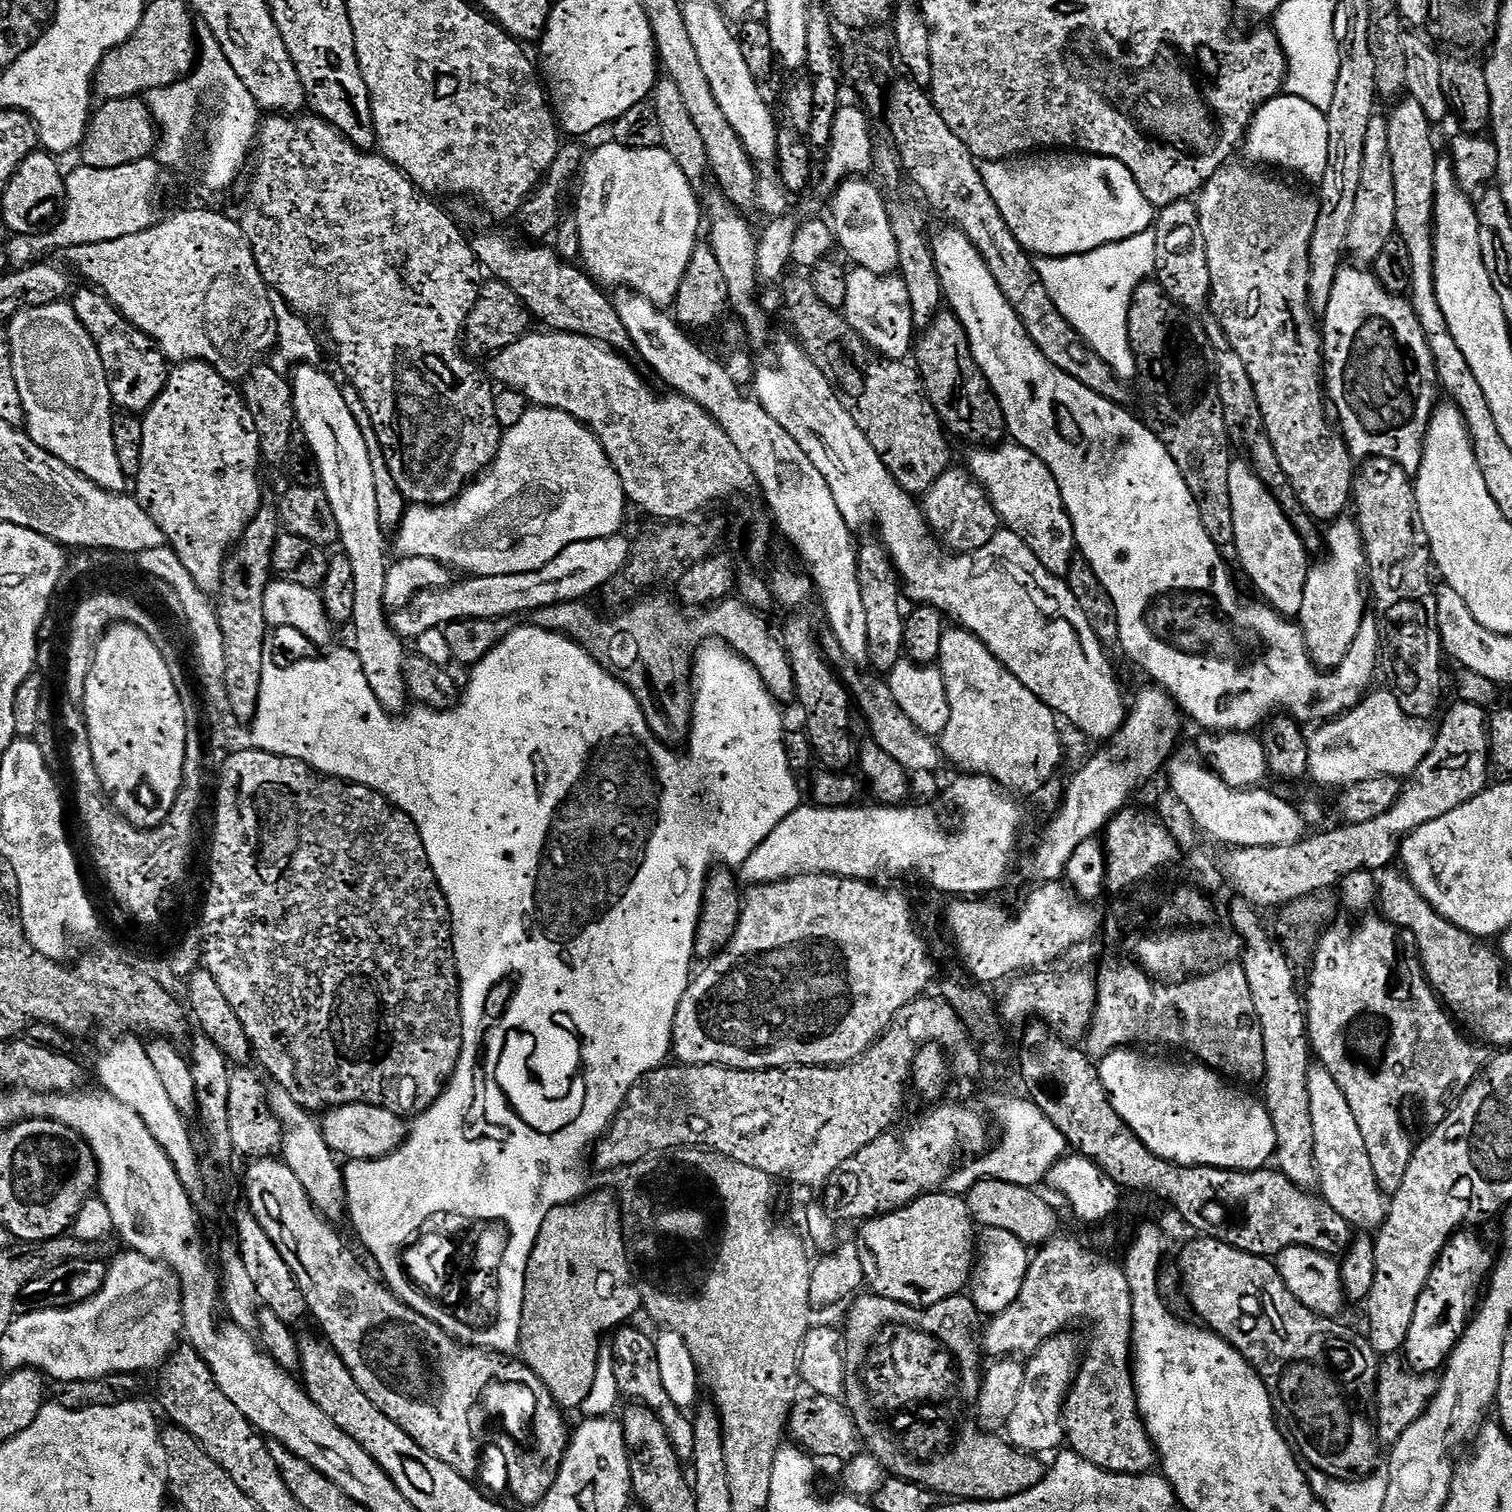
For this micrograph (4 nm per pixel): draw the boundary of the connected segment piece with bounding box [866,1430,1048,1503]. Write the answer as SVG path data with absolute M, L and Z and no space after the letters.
M986 1430L979 1435L967 1436L955 1454L943 1456L943 1459L937 1459L931 1464L909 1463L908 1460L898 1457L897 1447L890 1436L886 1432L873 1435L870 1444L876 1444L867 1445L867 1453L874 1456L891 1477L917 1482L942 1498L975 1503L1009 1500L1040 1484L1048 1469L1043 1464L1043 1459L1021 1452L1005 1437L998 1437Z

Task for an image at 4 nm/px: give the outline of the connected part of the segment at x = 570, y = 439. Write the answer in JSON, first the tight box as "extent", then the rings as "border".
{"extent":[394,406,626,578],"border":[[[532,406],[523,414],[517,425],[507,429],[501,435],[500,449],[492,462],[492,467],[487,469],[475,482],[469,483],[468,487],[452,503],[435,506],[418,504],[405,511],[399,528],[395,529],[394,532],[397,552],[395,555],[400,558],[407,556],[410,558],[430,558],[434,562],[445,564],[449,570],[455,570],[457,573],[459,573],[458,571],[464,572],[460,574],[467,574],[472,578],[497,576],[498,574],[526,574],[530,570],[538,570],[542,566],[546,566],[546,562],[554,562],[554,558],[558,558],[558,554],[562,554],[562,550],[566,550],[566,546],[574,546],[574,542],[586,542],[594,538],[617,535],[623,529],[620,527],[624,524],[624,506],[626,507],[626,497],[622,482],[618,478],[610,458],[602,450],[596,435],[582,422],[570,418],[570,414],[566,414],[562,410]]]}

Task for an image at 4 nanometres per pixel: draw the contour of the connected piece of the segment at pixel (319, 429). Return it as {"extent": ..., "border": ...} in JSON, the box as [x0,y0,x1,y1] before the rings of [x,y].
{"extent":[290,365,410,714],"border":[[[297,365],[291,373],[290,381],[297,427],[301,435],[307,438],[319,464],[320,484],[338,522],[338,544],[353,567],[354,610],[350,624],[351,627],[356,627],[356,657],[362,662],[366,682],[370,682],[370,690],[374,690],[381,706],[393,714],[403,713],[410,704],[404,677],[406,644],[391,628],[384,607],[390,559],[388,560],[388,552],[384,549],[386,529],[381,526],[378,518],[374,470],[366,442],[346,405],[343,389],[323,369]]]}

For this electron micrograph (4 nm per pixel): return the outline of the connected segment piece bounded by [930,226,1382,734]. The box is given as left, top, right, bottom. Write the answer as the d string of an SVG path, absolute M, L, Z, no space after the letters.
M944 226L944 229L937 236L935 233L931 237L930 243L932 253L936 259L938 278L942 282L947 307L952 315L958 317L962 322L962 326L970 338L974 358L978 362L978 366L982 366L982 374L986 374L986 378L1004 411L1004 417L1008 423L1008 436L1015 443L1033 452L1038 458L1042 458L1042 462L1046 462L1050 474L1054 474L1054 478L1058 482L1058 490L1062 490L1062 502L1066 506L1066 510L1070 514L1070 522L1074 526L1079 555L1088 561L1090 571L1100 580L1100 585L1104 587L1106 594L1110 594L1110 598L1118 610L1119 647L1124 648L1125 654L1138 667L1144 668L1145 674L1152 679L1149 681L1155 682L1163 688L1187 715L1189 712L1204 727L1204 730L1211 730L1216 734L1222 732L1251 733L1256 730L1252 728L1258 727L1257 729L1259 729L1269 717L1281 710L1300 722L1306 722L1306 720L1327 722L1344 715L1354 705L1359 704L1369 689L1373 687L1372 675L1376 672L1376 663L1379 662L1380 656L1382 660L1381 625L1376 620L1375 622L1372 621L1372 618L1365 619L1364 625L1356 635L1355 645L1348 651L1346 658L1340 665L1333 667L1331 670L1318 668L1312 660L1312 655L1308 652L1306 638L1299 623L1293 622L1287 616L1280 615L1279 612L1275 612L1266 603L1257 602L1255 604L1254 601L1240 596L1235 582L1232 581L1231 574L1228 573L1231 572L1230 565L1218 554L1214 542L1210 542L1210 534L1206 534L1206 526L1202 526L1198 506L1194 502L1178 466L1174 466L1174 458L1170 458L1167 444L1162 443L1148 429L1148 425L1144 423L1143 419L1136 417L1135 420L1127 412L1129 410L1127 407L1117 406L1112 401L1107 400L1106 397L1099 396L1097 392L1082 386L1082 382L1070 378L1070 374L1058 370L1058 366L1054 366L1048 361L1046 354L1042 354L1042 350L1038 350L1038 346L1034 346L1034 342L1026 334L1026 326L1022 326L1018 314L1014 314L1014 306L1010 306L1006 294L1002 294L1002 290L998 290L998 284L994 282L990 270L982 256L978 254L978 250L970 242L970 238L966 238L966 234L962 234L959 228Z

